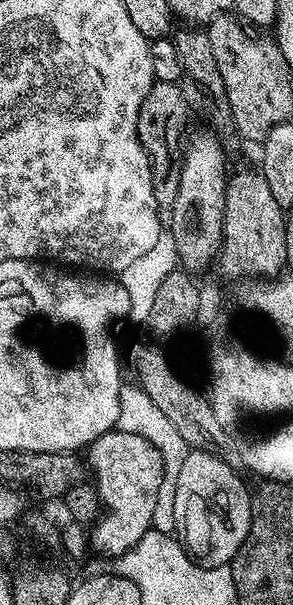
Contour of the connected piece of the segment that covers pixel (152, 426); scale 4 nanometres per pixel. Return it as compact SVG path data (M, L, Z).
M128 386L122 390L120 394L120 413L117 414L115 427L117 431L139 434L141 437L147 438L156 446L158 453L161 454L162 480L159 493L156 496L156 505L153 507L151 527L155 531L171 535L175 528L176 486L178 485L181 467L184 466L190 447L169 418L160 411L149 396L138 386L133 386L133 388Z

